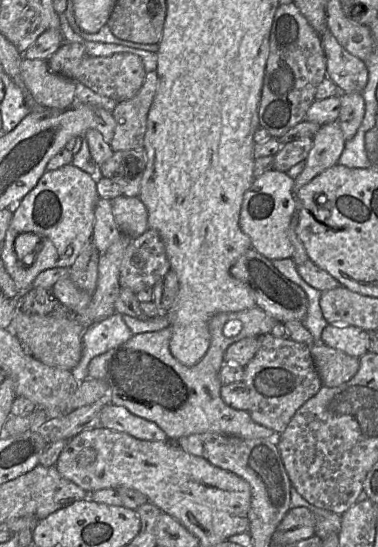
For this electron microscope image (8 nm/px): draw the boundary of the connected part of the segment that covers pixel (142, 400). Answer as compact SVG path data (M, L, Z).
M254 307L239 312L224 312L214 315L208 323L210 345L204 357L193 366L179 362L171 353L169 344L172 328L167 327L156 332L134 334L124 344L108 350L89 362L87 378L102 380L109 386L108 401L116 406L123 406L132 414L156 423L168 436L170 441L192 434L207 432L221 433L245 439L276 438L277 433L256 423L249 411L238 410L227 405L221 398L222 383L219 372L224 361L226 349L233 343L246 337L260 337L270 334L277 322L262 309Z

